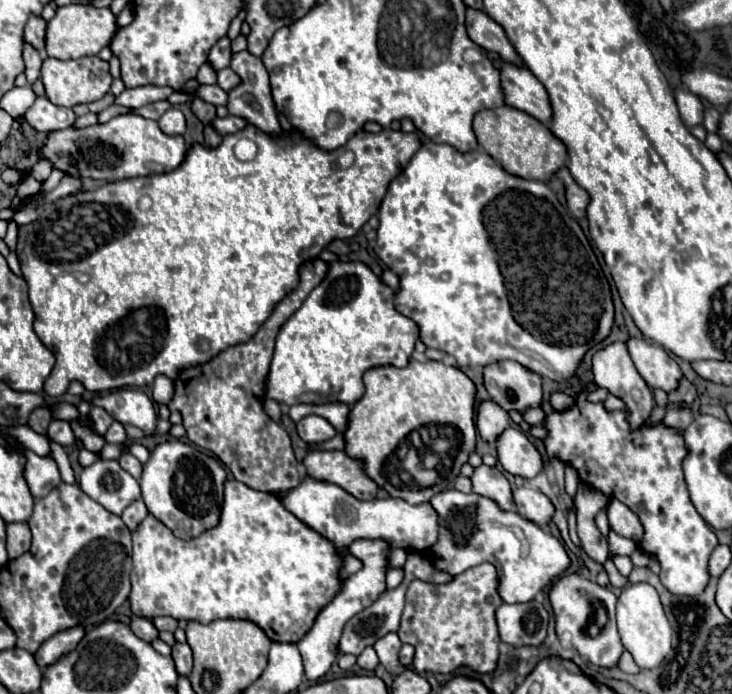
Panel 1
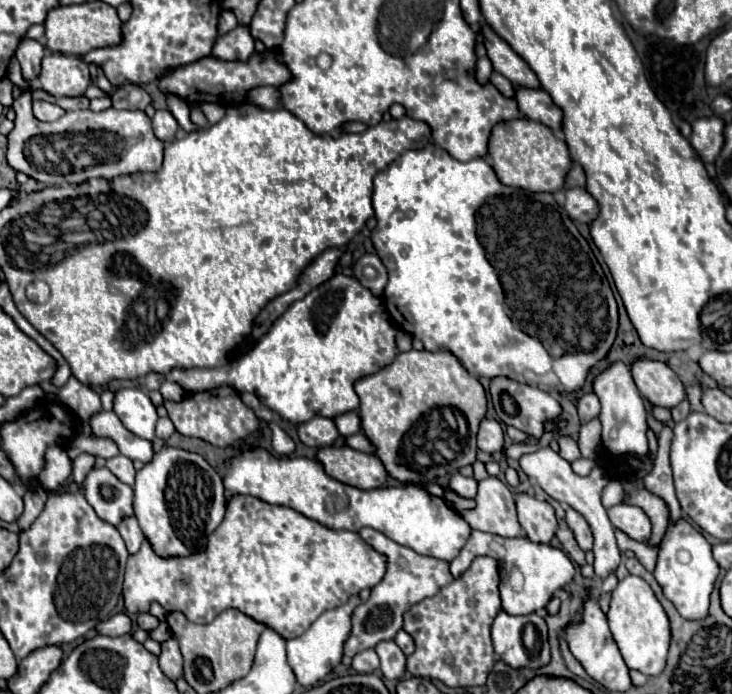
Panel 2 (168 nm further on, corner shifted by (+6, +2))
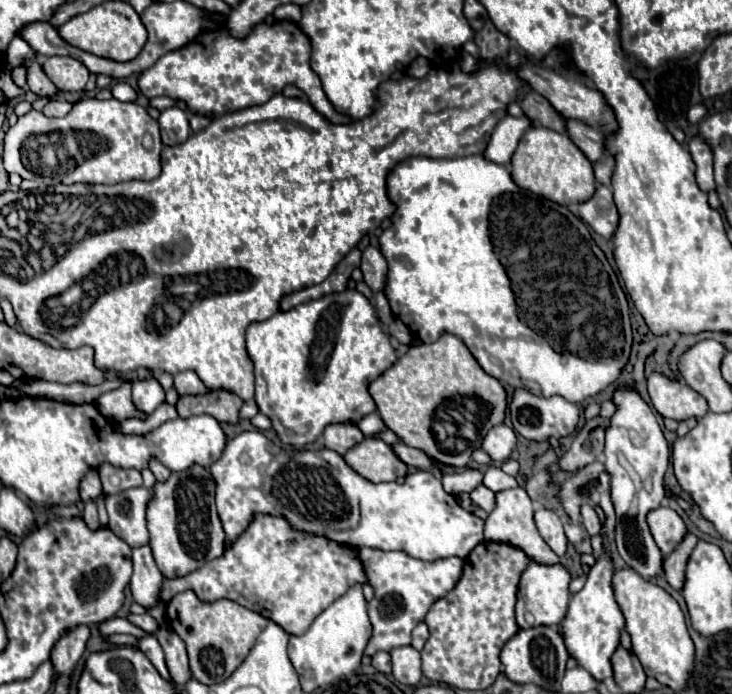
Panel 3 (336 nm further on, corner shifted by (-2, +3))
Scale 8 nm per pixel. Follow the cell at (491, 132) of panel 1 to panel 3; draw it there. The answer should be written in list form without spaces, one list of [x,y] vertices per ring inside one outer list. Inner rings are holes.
[[[543,126],[529,128],[523,134],[511,160],[511,176],[523,190],[541,194],[543,198],[549,198],[551,202],[557,202],[561,206],[587,202],[595,192],[593,164],[571,142],[567,134],[559,134]]]

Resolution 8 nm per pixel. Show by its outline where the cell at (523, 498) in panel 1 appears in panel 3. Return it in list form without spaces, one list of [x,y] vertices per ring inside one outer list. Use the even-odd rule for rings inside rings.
[[[537,508],[535,510],[535,524],[537,524],[537,530],[543,536],[543,540],[551,546],[551,550],[557,556],[563,556],[567,550],[567,536],[565,536],[561,518],[553,510]]]

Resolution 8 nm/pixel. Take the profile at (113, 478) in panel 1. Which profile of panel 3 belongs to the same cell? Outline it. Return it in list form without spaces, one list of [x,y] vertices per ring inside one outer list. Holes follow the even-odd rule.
[[[131,488],[105,498],[109,528],[131,548],[141,548],[149,544],[145,510],[151,498],[151,490],[147,488]]]

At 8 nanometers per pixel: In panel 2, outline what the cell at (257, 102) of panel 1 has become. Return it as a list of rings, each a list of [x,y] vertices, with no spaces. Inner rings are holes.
[[[235,27],[229,35],[221,37],[213,47],[213,57],[225,61],[249,61],[255,53],[255,43],[247,27]]]

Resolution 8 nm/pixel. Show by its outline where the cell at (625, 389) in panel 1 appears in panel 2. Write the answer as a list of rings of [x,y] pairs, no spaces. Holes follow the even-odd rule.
[[[623,361],[611,363],[605,371],[601,371],[593,379],[593,391],[601,401],[601,423],[603,423],[603,445],[609,447],[613,455],[625,455],[625,453],[637,453],[645,455],[649,451],[647,447],[647,413],[645,403],[641,399],[641,393],[637,391],[637,385],[631,377],[629,367]]]

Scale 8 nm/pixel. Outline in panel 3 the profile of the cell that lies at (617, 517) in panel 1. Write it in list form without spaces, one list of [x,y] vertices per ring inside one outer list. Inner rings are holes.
[[[659,506],[657,510],[649,512],[647,522],[649,522],[651,534],[657,542],[657,546],[661,548],[663,556],[669,556],[683,542],[683,538],[687,534],[685,522],[669,506]]]

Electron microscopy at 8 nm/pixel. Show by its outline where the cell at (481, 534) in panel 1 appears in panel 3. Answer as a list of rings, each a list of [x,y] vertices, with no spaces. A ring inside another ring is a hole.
[[[529,562],[527,570],[521,576],[519,584],[519,598],[517,598],[517,624],[519,628],[533,628],[533,626],[559,626],[567,612],[569,602],[569,582],[571,576],[565,566],[543,566],[537,562]]]

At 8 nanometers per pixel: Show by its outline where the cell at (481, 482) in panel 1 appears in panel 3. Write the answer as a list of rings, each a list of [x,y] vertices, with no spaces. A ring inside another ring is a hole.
[[[511,488],[511,490],[497,492],[497,506],[489,514],[489,518],[485,520],[485,540],[487,542],[513,544],[513,546],[525,550],[529,558],[533,558],[535,562],[541,562],[541,564],[549,564],[549,566],[561,564],[563,560],[557,554],[553,554],[553,550],[549,550],[547,542],[539,536],[535,522],[533,522],[533,512],[535,512],[533,502],[523,488]]]

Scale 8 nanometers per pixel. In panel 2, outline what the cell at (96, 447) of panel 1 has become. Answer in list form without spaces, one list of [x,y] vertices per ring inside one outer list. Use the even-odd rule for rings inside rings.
[[[81,453],[81,455],[77,455],[77,457],[73,459],[73,479],[77,481],[79,487],[81,487],[83,479],[85,479],[85,475],[87,475],[87,471],[89,471],[93,465],[95,465],[95,457],[89,455],[89,453]]]

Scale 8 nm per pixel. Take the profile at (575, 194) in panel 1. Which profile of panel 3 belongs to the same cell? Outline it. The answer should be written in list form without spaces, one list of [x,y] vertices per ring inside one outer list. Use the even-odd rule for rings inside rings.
[[[597,184],[593,198],[579,204],[579,216],[597,234],[601,234],[605,240],[611,242],[611,238],[617,230],[617,222],[619,222],[617,206],[613,202],[613,190],[605,188],[603,184]]]

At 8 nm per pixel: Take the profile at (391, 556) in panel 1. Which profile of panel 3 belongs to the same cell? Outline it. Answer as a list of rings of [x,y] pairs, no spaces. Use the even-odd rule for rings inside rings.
[[[257,514],[249,528],[225,550],[225,554],[213,562],[207,562],[203,568],[191,572],[189,576],[183,578],[173,578],[173,580],[163,580],[163,590],[161,596],[165,602],[169,602],[175,594],[183,590],[193,590],[199,600],[205,602],[215,602],[219,598],[233,600],[249,610],[255,610],[263,614],[265,618],[277,622],[285,632],[289,634],[305,634],[305,630],[311,626],[313,618],[325,610],[331,602],[335,602],[339,596],[343,596],[349,586],[365,582],[365,572],[361,562],[357,560],[357,554],[351,552],[347,546],[331,542],[321,536],[313,536],[307,532],[295,530],[285,518],[277,516],[265,516]]]

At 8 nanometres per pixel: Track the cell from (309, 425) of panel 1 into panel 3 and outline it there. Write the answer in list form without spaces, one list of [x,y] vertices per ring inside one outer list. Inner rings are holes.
[[[331,424],[323,432],[323,442],[329,450],[345,454],[349,448],[357,446],[363,440],[363,432],[355,424]]]

